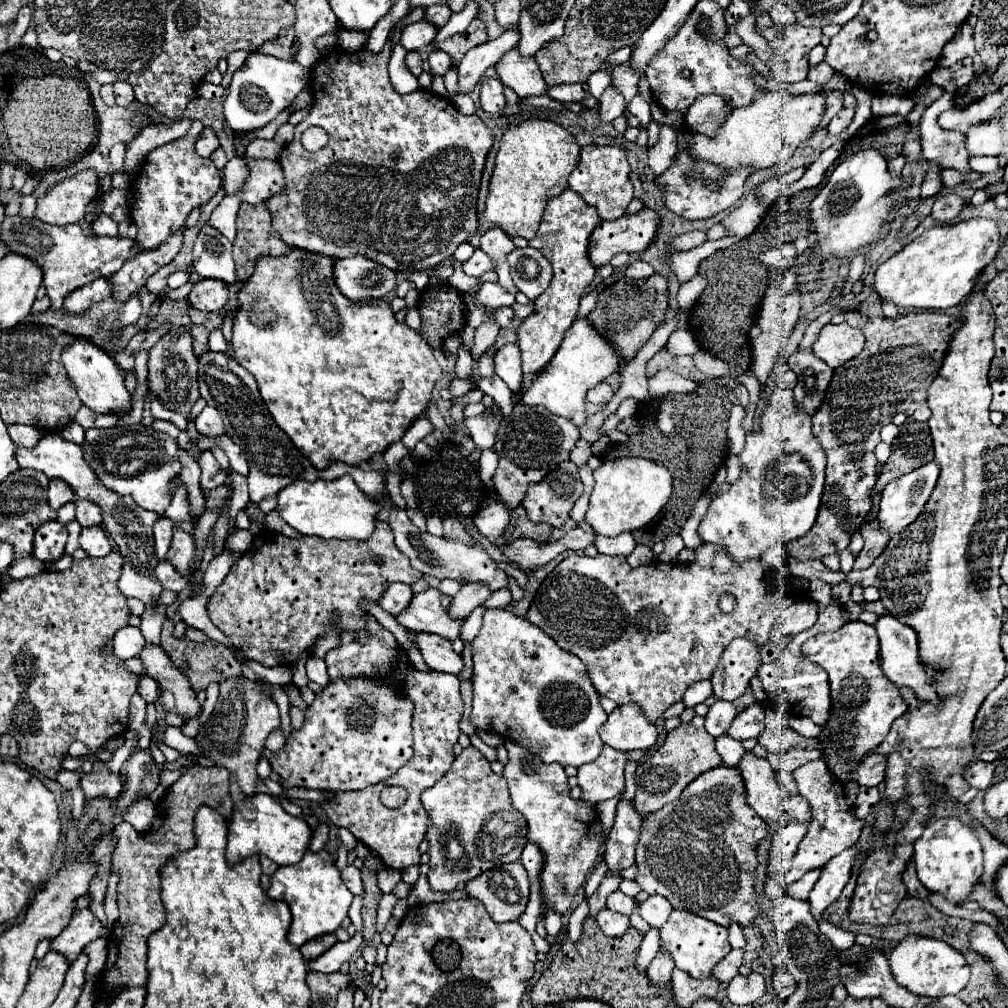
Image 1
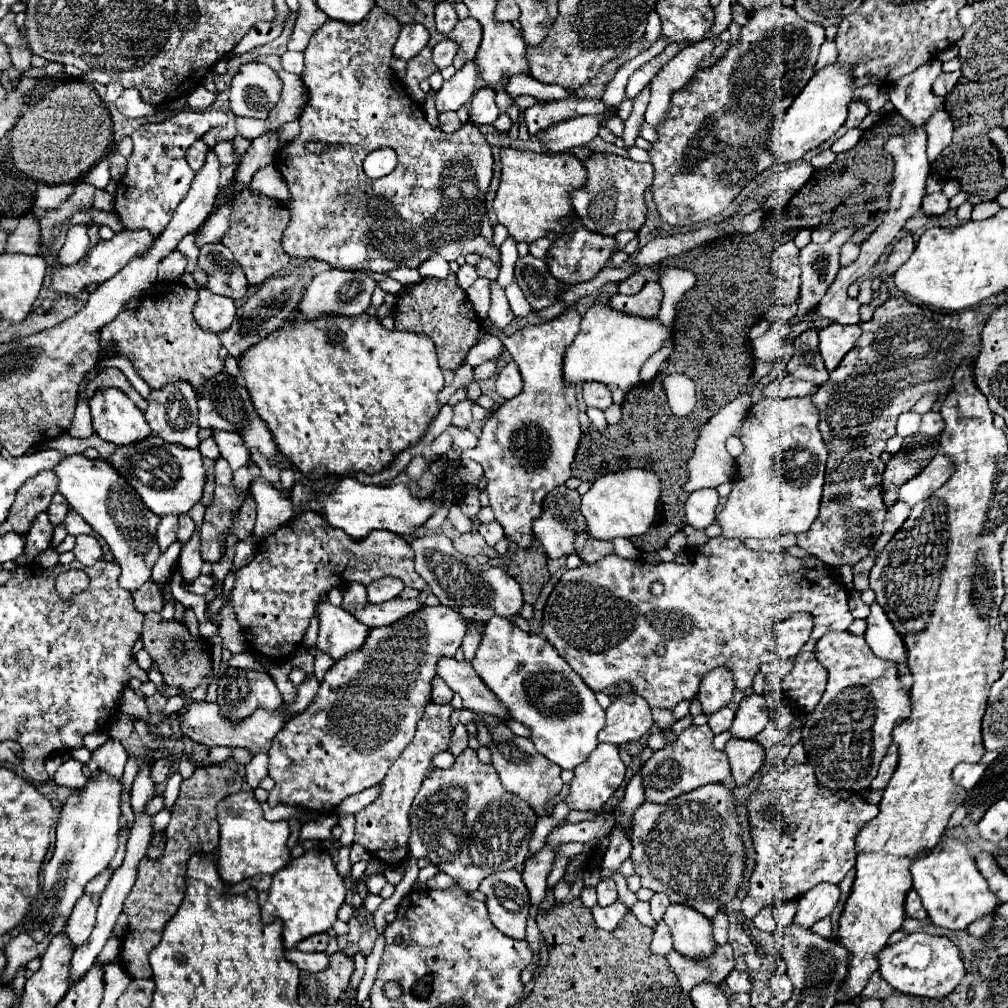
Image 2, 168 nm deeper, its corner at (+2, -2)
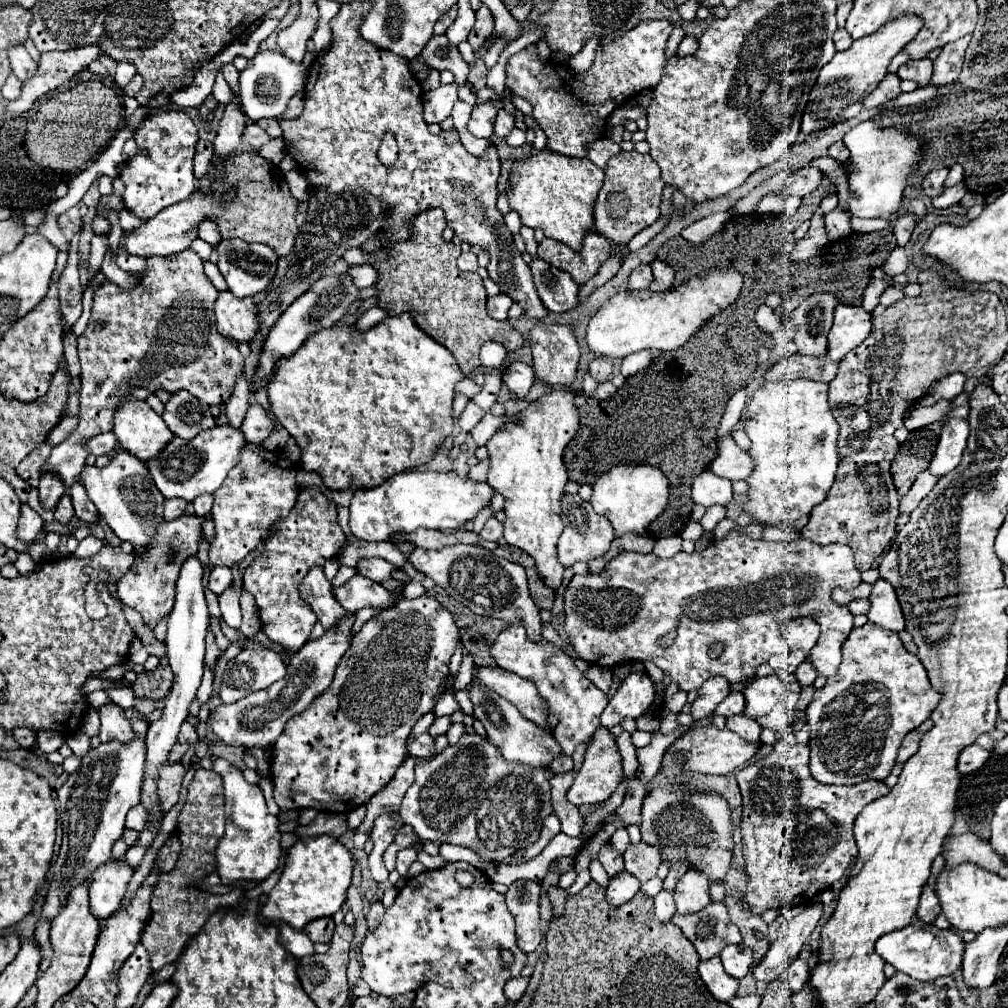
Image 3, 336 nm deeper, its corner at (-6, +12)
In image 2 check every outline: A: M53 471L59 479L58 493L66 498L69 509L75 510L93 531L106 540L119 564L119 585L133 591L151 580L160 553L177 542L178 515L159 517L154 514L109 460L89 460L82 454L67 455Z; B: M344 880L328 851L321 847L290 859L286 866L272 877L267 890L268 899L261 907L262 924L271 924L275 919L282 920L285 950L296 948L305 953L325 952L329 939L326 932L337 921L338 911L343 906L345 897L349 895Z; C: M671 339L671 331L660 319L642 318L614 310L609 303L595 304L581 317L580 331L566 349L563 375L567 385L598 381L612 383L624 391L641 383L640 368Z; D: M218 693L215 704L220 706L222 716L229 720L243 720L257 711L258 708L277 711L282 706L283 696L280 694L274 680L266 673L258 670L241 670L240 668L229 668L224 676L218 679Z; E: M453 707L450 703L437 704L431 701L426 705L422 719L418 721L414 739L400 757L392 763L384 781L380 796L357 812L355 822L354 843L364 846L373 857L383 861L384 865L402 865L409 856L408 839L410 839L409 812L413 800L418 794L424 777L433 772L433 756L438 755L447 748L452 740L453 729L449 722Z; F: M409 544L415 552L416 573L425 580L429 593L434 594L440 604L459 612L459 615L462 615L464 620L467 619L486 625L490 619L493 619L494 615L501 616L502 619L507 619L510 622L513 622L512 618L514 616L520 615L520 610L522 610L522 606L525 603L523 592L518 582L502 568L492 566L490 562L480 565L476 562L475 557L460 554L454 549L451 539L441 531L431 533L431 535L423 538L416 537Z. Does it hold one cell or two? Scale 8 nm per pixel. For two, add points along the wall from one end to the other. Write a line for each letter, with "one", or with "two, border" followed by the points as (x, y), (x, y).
A: two, border (161, 517), (156, 526), (155, 533), (157, 545), (161, 551)
B: two, border (325, 933), (320, 932), (308, 935), (296, 947)
C: one
D: one
E: one
F: one

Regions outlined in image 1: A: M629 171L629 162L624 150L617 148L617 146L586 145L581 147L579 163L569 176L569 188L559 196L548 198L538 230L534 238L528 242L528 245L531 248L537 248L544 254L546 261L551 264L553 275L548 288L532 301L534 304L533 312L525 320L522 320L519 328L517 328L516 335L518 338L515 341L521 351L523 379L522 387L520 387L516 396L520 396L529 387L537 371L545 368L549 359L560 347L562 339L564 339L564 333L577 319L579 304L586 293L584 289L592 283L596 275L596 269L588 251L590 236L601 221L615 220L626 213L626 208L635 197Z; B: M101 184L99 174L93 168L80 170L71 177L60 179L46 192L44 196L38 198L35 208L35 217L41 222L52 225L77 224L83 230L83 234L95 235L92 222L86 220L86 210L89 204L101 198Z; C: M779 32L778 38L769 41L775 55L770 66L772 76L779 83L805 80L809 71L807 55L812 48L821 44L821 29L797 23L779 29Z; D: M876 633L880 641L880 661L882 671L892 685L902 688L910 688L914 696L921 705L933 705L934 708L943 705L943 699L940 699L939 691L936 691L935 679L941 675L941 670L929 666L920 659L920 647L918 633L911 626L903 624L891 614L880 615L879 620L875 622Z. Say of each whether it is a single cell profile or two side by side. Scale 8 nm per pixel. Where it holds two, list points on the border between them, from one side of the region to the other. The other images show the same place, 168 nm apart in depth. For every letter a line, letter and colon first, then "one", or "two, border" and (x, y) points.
A: two, border (569, 187), (596, 209), (601, 220)
B: one
C: one
D: one

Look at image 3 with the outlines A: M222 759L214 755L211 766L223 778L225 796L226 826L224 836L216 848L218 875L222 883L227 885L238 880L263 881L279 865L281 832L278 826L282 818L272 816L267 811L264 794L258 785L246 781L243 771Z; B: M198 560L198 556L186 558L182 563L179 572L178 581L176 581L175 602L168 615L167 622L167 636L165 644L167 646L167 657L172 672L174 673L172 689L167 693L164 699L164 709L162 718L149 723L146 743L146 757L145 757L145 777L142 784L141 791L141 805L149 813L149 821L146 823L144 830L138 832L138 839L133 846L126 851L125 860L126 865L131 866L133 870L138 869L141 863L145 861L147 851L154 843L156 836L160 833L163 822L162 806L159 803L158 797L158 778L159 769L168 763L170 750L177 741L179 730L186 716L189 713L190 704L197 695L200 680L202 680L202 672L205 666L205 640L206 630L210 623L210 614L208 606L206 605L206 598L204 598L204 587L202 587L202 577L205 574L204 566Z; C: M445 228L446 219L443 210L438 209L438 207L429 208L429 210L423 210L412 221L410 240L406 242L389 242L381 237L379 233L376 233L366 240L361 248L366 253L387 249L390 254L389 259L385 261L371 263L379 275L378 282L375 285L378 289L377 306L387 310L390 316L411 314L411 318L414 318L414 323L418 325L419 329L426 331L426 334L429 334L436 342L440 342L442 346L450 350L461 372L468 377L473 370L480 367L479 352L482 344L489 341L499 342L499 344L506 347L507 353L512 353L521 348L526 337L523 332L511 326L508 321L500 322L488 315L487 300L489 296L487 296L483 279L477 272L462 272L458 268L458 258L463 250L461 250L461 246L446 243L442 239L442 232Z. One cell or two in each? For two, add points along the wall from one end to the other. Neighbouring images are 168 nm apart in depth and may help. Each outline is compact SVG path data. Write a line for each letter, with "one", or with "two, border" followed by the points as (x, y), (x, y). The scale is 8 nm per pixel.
A: one
B: one
C: one

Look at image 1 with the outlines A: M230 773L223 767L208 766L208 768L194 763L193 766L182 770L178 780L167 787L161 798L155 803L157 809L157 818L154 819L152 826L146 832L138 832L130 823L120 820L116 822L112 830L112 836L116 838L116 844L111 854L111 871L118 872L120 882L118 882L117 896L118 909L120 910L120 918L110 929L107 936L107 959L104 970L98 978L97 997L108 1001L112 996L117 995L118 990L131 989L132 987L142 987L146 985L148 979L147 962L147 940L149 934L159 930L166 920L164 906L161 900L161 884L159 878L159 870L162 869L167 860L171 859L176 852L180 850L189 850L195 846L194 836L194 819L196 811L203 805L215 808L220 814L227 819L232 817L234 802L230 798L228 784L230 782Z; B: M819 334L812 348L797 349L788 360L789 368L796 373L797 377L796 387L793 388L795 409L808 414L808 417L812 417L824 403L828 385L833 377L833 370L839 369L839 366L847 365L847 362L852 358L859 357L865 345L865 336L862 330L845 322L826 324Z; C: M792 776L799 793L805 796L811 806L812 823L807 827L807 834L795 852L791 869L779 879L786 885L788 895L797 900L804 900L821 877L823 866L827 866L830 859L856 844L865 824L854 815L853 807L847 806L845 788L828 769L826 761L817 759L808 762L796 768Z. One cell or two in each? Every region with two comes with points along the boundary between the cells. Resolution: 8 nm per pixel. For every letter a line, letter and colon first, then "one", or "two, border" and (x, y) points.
A: one
B: two, border (811, 348), (821, 359), (832, 370)
C: two, border (822, 868), (810, 869), (796, 881), (792, 881), (786, 886)

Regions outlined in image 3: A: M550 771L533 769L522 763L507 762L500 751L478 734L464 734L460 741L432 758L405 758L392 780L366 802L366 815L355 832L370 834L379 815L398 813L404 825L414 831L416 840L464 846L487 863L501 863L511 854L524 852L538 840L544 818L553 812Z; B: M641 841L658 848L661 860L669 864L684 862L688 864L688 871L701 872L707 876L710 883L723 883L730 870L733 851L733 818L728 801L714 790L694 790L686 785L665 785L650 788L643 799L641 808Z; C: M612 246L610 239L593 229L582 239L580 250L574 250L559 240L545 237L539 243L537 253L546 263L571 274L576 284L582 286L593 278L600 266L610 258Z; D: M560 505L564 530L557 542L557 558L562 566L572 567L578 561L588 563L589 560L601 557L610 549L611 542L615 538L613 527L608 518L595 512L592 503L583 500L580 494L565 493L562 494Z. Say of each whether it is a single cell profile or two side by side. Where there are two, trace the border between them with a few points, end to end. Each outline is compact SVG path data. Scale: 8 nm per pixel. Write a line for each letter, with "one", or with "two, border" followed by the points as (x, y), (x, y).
A: two, border (413, 757), (414, 778), (407, 787), (396, 810), (397, 812)
B: one
C: one
D: one

